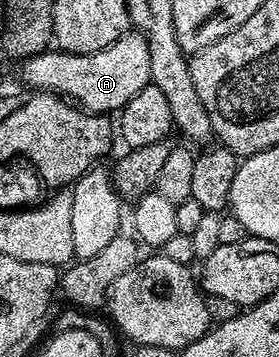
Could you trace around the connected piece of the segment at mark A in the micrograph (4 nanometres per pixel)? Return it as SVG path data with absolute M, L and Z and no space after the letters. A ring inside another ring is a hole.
M129 29L114 45L98 49L98 53L70 53L49 49L40 55L32 55L19 64L20 79L25 88L52 91L62 95L75 106L93 113L119 113L125 105L152 81L150 77L150 45L146 37L135 29Z

